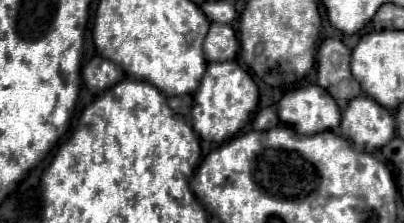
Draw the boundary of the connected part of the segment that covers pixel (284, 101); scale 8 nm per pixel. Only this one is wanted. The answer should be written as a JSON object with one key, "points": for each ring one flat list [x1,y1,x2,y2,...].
{"points":[[320,85,288,91,278,103,278,117,300,135,338,131,340,127,340,109,332,95]]}

